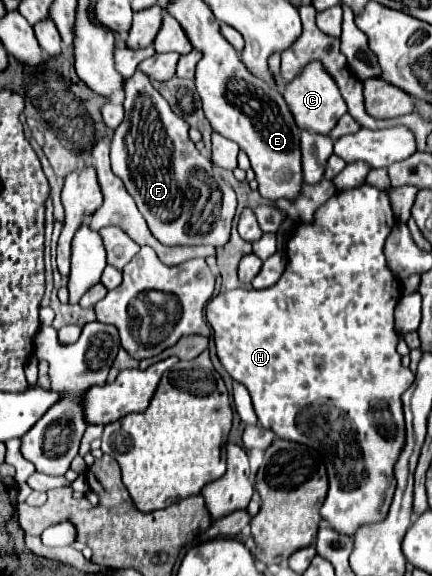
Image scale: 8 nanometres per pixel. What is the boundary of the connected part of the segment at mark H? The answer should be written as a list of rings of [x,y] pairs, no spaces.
[[[361,185],[357,189],[335,193],[331,199],[327,199],[325,205],[321,205],[317,209],[311,223],[299,223],[295,227],[295,233],[291,233],[291,237],[287,239],[287,265],[285,265],[281,279],[275,285],[271,285],[267,289],[259,289],[259,291],[257,289],[225,291],[225,293],[215,295],[207,303],[207,323],[213,329],[217,357],[221,361],[221,365],[225,367],[225,371],[235,381],[239,381],[247,387],[247,391],[253,399],[253,407],[259,417],[259,423],[265,429],[271,429],[281,439],[313,447],[315,451],[321,453],[325,469],[327,469],[327,477],[329,477],[329,493],[321,507],[321,517],[329,527],[333,527],[335,531],[339,531],[343,535],[355,535],[359,525],[381,521],[385,517],[391,497],[393,497],[393,491],[395,491],[393,465],[395,465],[399,451],[403,449],[403,443],[405,443],[405,421],[403,421],[401,395],[407,389],[407,385],[413,383],[415,375],[403,367],[401,355],[395,351],[399,335],[393,329],[393,309],[401,297],[401,285],[391,275],[391,271],[385,263],[385,255],[383,255],[383,245],[385,245],[385,239],[391,233],[393,225],[395,225],[395,217],[393,217],[389,197],[385,191],[379,191],[371,185]]]

